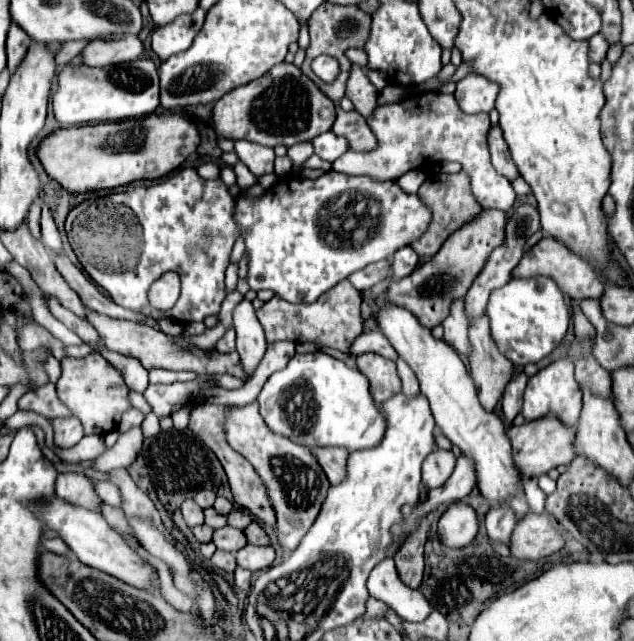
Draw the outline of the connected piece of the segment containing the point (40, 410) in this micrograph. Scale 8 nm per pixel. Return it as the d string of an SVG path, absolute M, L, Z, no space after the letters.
M45 384L45 388L27 392L19 398L21 410L33 410L45 418L57 418L57 416L71 416L71 412L59 402L55 394L55 384Z

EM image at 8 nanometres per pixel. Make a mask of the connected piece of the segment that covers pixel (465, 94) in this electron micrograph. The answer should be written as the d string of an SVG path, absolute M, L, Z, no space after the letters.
M465 76L457 82L455 100L465 114L491 112L495 108L497 84L483 80L481 76Z

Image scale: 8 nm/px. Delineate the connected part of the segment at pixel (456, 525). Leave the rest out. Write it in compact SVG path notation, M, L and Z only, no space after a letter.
M465 502L449 506L439 520L441 542L449 548L469 546L477 538L477 534L479 534L479 518L475 510Z

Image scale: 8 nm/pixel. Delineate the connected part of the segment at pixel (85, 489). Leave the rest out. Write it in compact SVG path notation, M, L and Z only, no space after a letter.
M61 474L55 482L55 494L63 500L73 500L73 504L85 504L85 508L97 508L99 510L99 496L93 492L91 482L83 474Z

